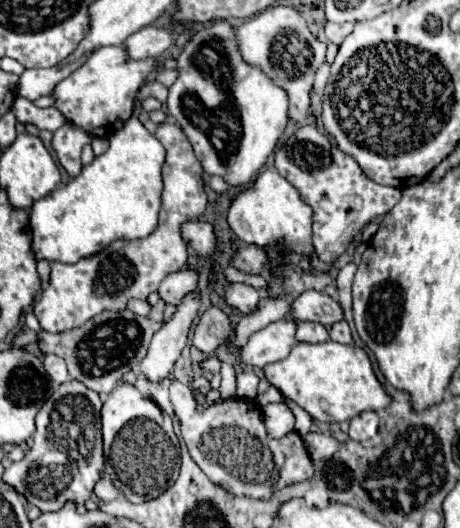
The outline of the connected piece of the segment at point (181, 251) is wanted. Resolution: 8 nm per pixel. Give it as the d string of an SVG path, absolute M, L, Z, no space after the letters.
M164 122L158 126L156 138L166 148L166 162L162 168L164 192L160 208L158 228L140 240L114 242L106 250L82 258L76 264L52 262L50 284L42 296L34 302L34 314L46 332L64 332L70 328L82 326L86 320L94 318L104 310L124 310L130 298L146 300L148 294L156 292L160 282L176 270L186 266L188 246L182 240L180 226L188 220L196 220L206 210L206 192L202 180L202 166L194 156L192 144L186 140L186 134L174 122Z

